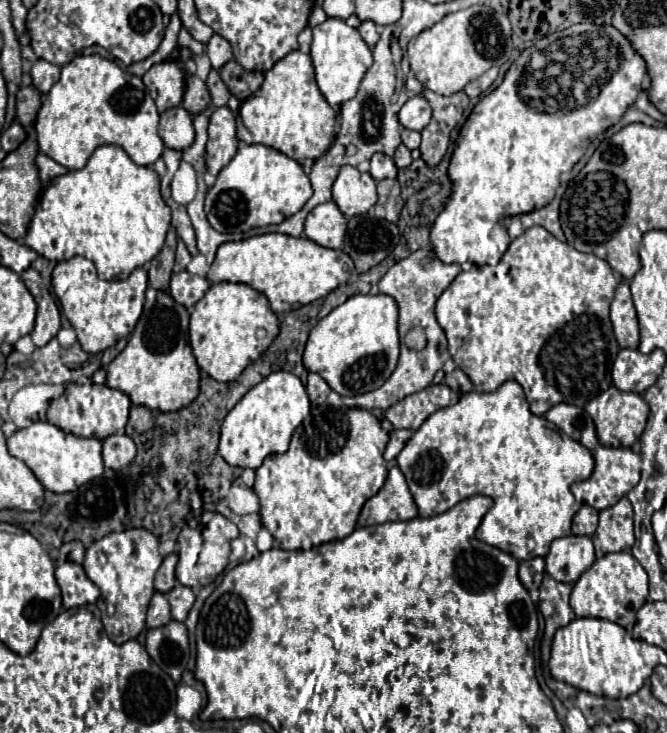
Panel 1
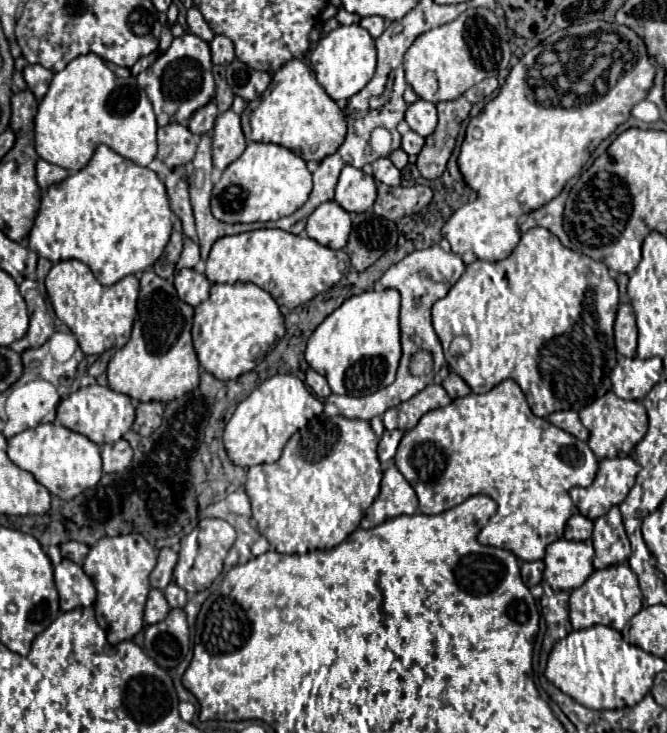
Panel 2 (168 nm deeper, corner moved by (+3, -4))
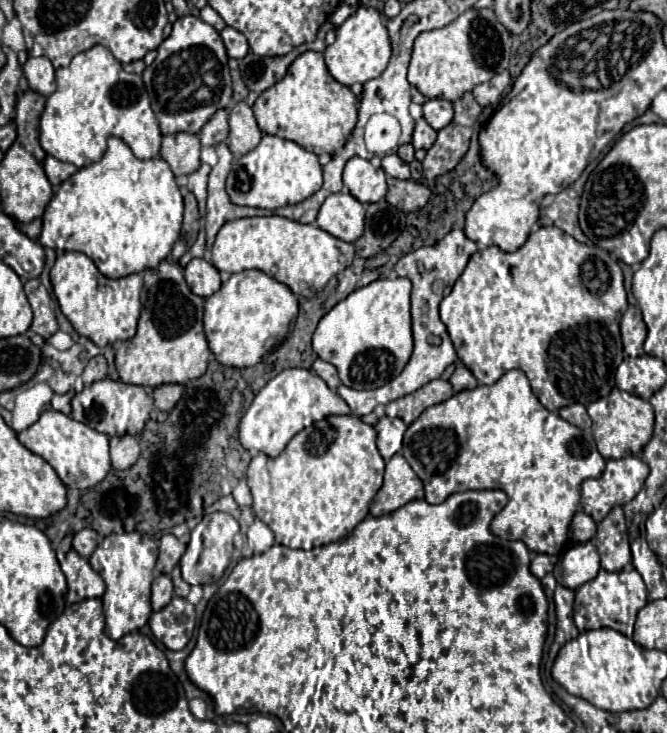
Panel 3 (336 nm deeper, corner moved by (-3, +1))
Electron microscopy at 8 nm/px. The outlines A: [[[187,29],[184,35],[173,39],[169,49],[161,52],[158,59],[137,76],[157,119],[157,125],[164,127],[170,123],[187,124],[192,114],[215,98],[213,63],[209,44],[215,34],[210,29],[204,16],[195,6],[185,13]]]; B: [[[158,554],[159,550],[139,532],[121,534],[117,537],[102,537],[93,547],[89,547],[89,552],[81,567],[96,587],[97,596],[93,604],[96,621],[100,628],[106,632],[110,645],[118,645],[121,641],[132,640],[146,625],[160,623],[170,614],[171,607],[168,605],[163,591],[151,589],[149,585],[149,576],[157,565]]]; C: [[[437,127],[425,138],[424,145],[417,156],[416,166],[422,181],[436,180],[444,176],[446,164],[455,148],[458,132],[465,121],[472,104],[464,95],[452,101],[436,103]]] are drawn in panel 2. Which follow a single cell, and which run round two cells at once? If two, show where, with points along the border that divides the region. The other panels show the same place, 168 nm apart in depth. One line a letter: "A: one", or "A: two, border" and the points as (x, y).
A: two, border (186, 31), (199, 36), (209, 43)
B: two, border (151, 589), (147, 593), (142, 614), (142, 619), (146, 624)
C: one

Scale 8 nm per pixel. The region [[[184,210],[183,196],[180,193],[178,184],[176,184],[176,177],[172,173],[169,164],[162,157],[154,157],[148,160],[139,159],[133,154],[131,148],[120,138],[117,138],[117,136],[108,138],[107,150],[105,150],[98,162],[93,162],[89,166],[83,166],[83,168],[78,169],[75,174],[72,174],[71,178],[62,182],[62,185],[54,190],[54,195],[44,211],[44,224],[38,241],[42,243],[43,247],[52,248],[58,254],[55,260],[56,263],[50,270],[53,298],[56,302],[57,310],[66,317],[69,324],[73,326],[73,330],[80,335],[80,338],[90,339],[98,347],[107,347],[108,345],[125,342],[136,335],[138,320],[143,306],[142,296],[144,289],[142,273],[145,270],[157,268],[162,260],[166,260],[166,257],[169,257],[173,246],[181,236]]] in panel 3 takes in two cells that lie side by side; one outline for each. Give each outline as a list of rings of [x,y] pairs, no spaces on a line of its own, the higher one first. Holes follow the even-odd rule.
[[[111,136],[107,141],[107,150],[98,162],[78,169],[54,190],[44,211],[44,224],[38,241],[43,247],[55,250],[58,255],[66,251],[83,252],[108,278],[142,274],[145,270],[157,268],[162,260],[169,257],[181,236],[184,210],[183,196],[169,164],[162,157],[139,159],[124,141]]]
[[[66,251],[56,258],[50,270],[53,298],[57,310],[73,326],[82,339],[90,339],[98,347],[125,342],[136,335],[143,306],[143,275],[134,273],[122,278],[108,278],[99,272],[91,258],[83,252]]]

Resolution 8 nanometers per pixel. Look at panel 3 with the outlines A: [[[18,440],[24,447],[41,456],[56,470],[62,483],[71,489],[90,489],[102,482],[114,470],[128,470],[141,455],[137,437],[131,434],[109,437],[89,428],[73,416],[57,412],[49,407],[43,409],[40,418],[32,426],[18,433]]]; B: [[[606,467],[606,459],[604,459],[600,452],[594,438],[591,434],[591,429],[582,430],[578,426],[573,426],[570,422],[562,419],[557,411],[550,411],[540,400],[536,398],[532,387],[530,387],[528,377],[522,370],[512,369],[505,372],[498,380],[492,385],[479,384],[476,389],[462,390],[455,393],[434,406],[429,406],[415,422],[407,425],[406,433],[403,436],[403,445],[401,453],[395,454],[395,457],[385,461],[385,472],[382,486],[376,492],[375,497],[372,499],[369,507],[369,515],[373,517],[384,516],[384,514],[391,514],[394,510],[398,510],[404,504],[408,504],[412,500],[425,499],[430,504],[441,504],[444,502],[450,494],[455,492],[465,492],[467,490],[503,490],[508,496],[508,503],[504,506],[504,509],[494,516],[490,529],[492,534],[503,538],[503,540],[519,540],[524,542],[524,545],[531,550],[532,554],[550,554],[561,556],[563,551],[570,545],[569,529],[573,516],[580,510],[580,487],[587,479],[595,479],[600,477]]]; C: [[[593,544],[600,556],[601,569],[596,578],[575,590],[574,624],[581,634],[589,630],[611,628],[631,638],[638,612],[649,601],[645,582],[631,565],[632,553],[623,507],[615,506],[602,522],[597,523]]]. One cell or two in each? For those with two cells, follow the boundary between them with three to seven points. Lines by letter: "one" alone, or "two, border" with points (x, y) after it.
A: two, border (109, 437), (108, 453), (111, 468)
B: two, border (401, 452), (401, 455), (422, 483), (425, 498)
C: two, border (630, 565), (627, 564), (618, 571), (601, 569)

